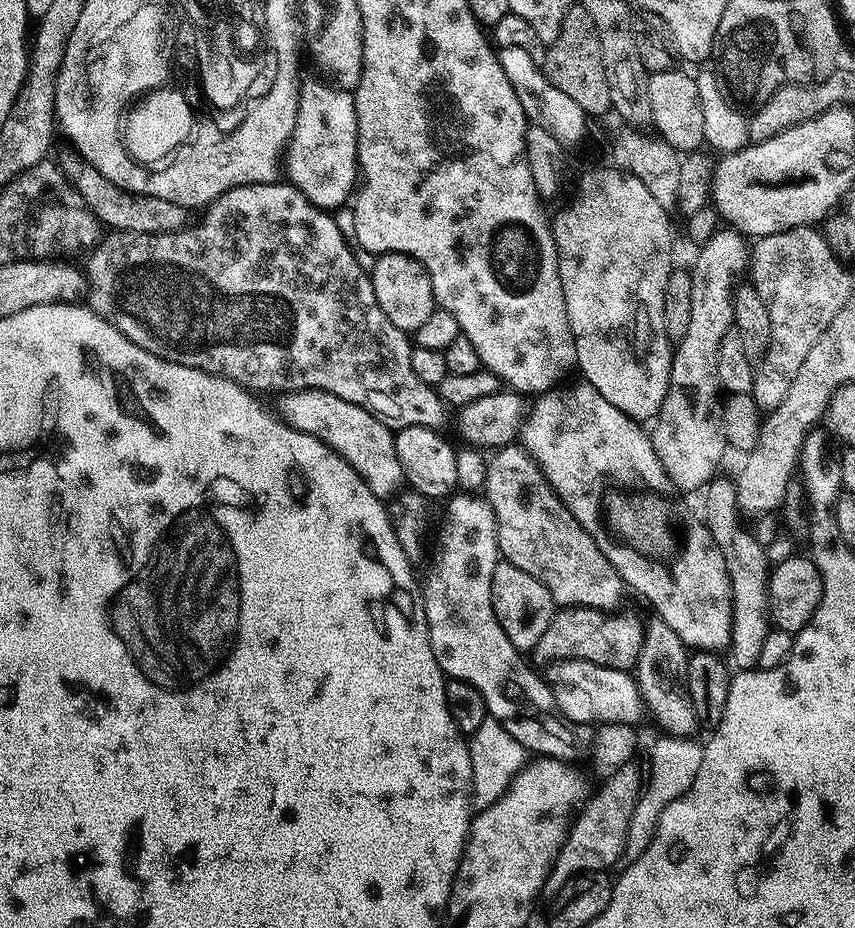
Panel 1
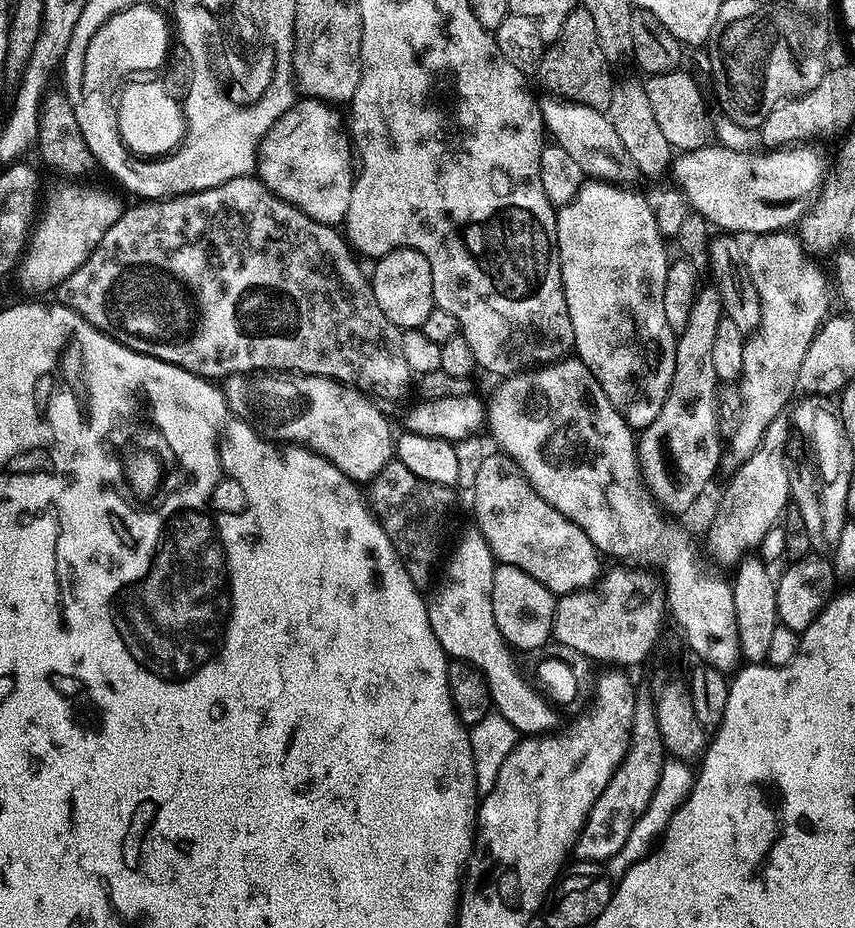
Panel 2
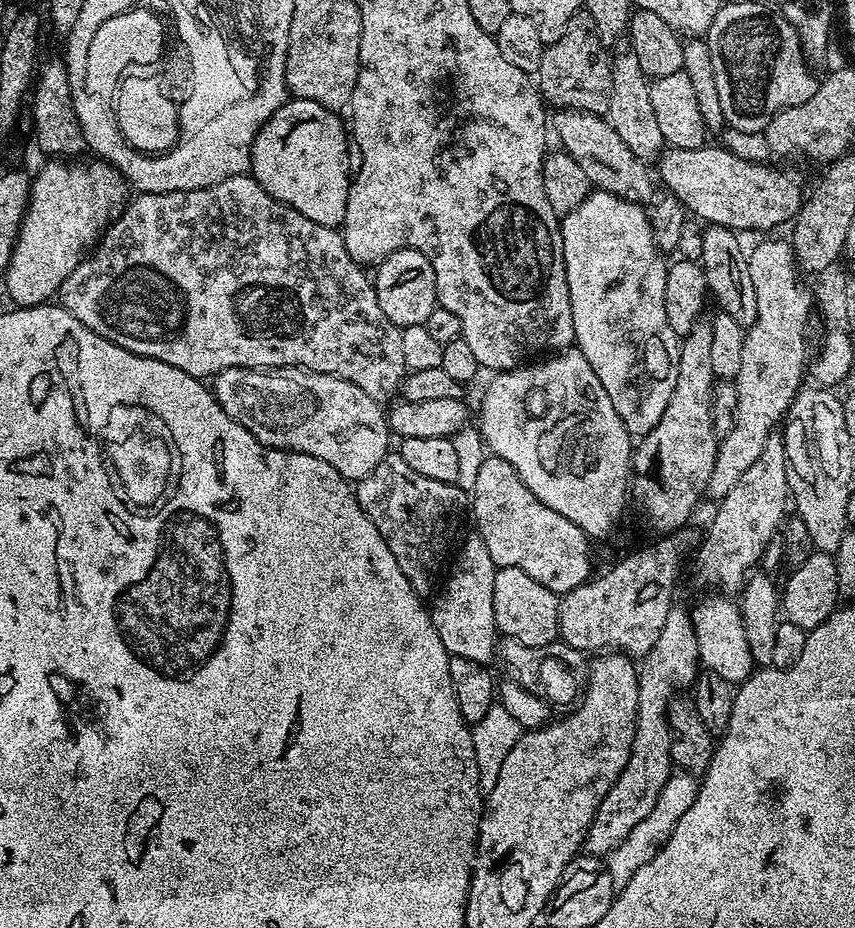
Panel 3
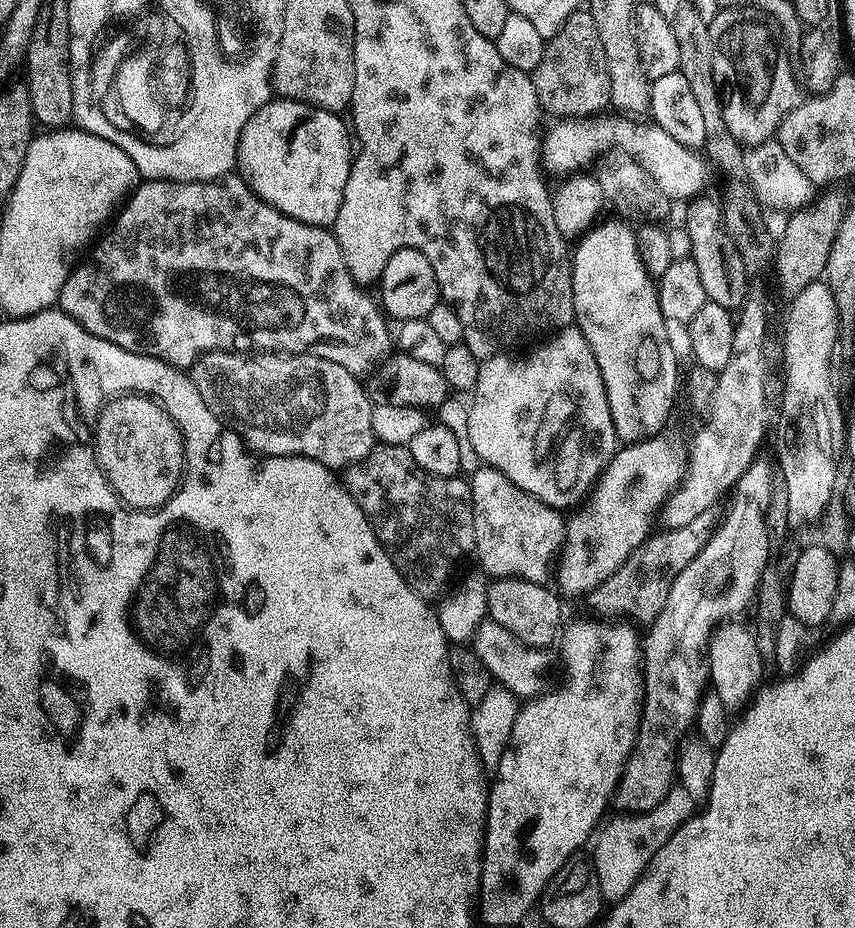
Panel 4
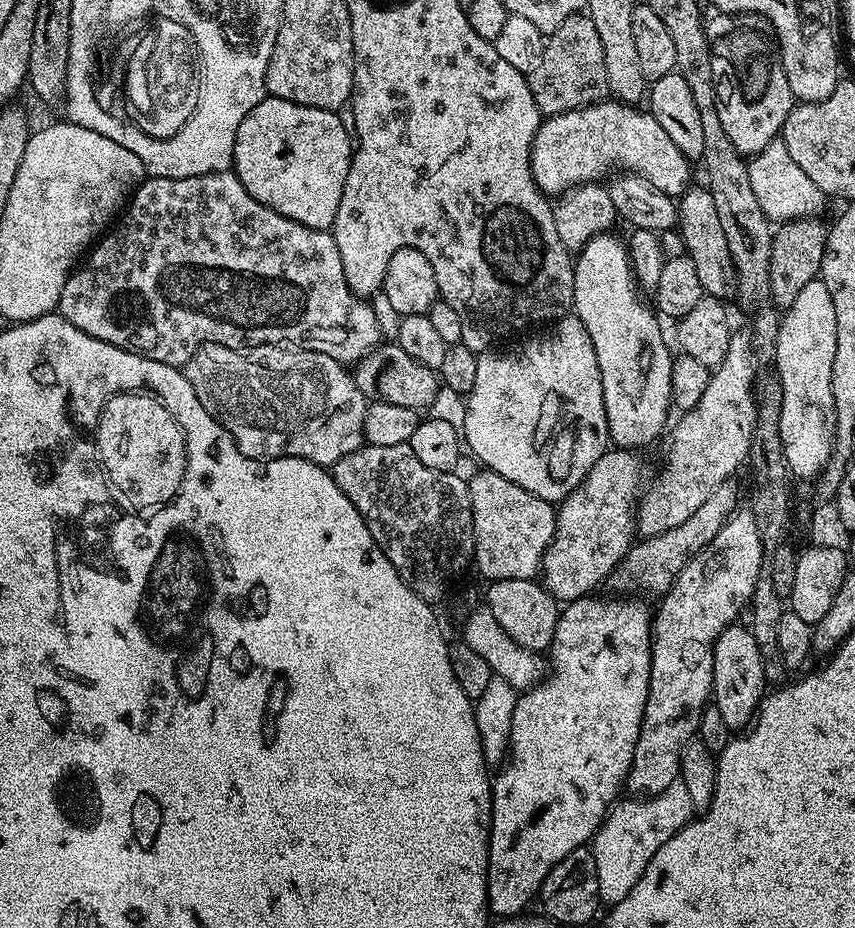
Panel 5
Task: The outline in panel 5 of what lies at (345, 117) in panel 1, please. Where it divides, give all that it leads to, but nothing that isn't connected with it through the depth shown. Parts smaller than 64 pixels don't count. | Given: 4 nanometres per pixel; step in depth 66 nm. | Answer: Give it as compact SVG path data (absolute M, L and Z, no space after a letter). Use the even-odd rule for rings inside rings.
M265 95L254 110L242 118L234 142L232 168L236 177L258 202L272 208L278 214L308 228L331 229L338 214L338 202L342 202L342 190L346 186L346 174L350 170L354 140L347 123L339 120L336 112L321 108L286 102L277 96Z

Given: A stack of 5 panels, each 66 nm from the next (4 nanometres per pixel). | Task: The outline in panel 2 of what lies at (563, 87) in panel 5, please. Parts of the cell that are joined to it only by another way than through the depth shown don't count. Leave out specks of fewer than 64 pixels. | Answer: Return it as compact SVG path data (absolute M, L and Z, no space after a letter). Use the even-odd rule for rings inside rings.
M577 6L570 10L566 22L562 22L562 34L556 41L544 49L544 57L538 69L538 77L548 87L551 95L561 100L572 100L582 106L590 106L594 110L607 113L612 105L612 72L606 54L602 54L602 46L598 46L598 29L594 27L594 17L590 10Z

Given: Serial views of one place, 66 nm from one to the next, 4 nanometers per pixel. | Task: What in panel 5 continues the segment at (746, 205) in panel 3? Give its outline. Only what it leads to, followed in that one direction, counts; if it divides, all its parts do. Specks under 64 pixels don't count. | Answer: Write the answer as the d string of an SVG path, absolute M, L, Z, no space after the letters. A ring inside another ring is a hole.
M605 98L598 104L585 104L583 108L547 117L536 131L530 154L532 177L540 191L549 198L556 198L580 184L594 184L611 177L617 170L623 170L625 173L646 178L650 186L662 190L668 196L678 198L683 194L690 184L688 157L682 154L682 150L678 150L678 146L674 146L674 142L670 142L670 134L666 134L666 130L658 126L656 117L651 111L639 112L638 109L639 107L615 98Z

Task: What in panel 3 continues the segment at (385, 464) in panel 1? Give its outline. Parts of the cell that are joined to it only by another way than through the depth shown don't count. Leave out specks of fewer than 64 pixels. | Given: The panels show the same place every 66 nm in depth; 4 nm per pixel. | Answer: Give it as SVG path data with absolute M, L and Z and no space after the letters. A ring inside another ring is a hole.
M227 368L216 373L210 384L210 391L222 406L224 413L230 418L234 418L234 422L241 424L259 444L264 444L267 448L283 448L285 452L310 454L314 458L334 466L334 470L338 470L338 474L349 482L358 482L362 478L366 478L366 474L370 474L370 470L374 470L374 466L378 466L378 462L382 462L382 458L387 456L390 451L390 445L388 445L390 433L385 409L374 398L370 398L370 394L366 394L366 390L358 390L358 386L354 386L337 376L311 372L308 368L273 368L271 370L263 368Z

